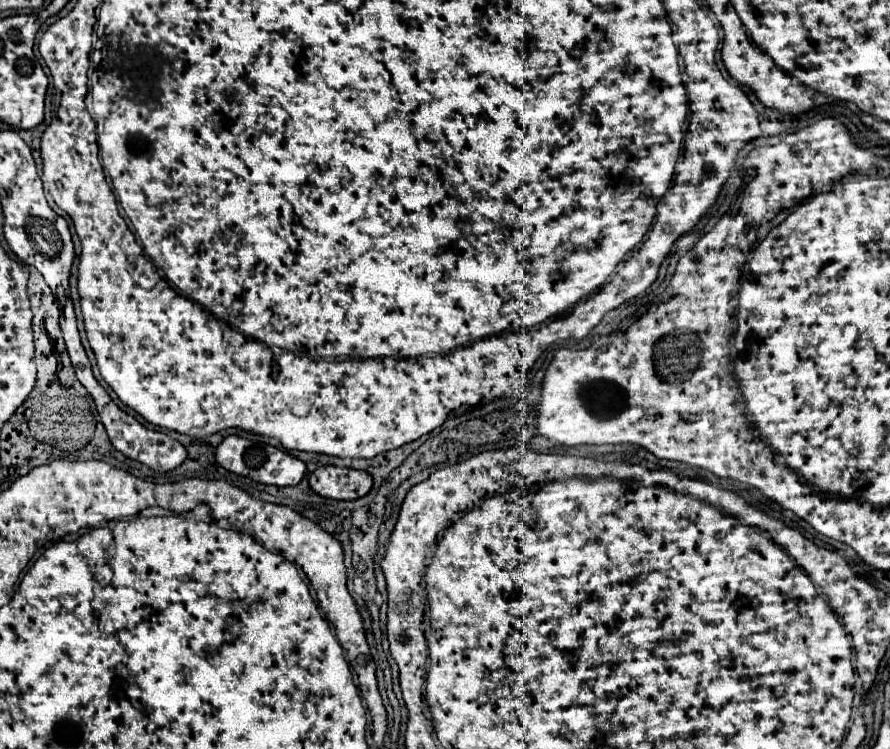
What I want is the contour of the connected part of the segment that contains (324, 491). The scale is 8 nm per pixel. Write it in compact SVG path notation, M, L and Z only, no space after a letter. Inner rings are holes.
M320 466L310 474L310 488L324 498L356 500L370 492L372 476L354 468Z

